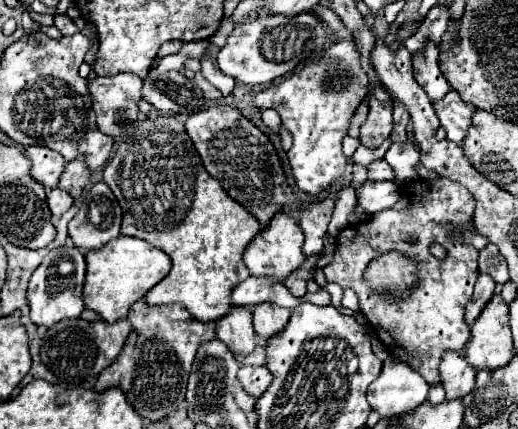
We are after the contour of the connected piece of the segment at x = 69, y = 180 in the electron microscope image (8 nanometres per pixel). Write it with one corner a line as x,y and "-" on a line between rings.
76,158
76,160
68,162
68,166
64,168
64,174
58,182
58,188
68,192
72,198
78,198
90,180
90,174
92,172
90,172
90,168
86,168
84,160

